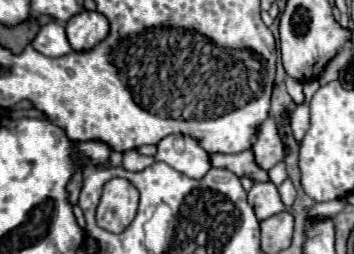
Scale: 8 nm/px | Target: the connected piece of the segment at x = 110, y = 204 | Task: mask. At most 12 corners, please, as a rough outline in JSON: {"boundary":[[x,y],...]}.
{"boundary":[[115,178],[103,188],[103,228],[123,232],[135,218],[139,192]]}

